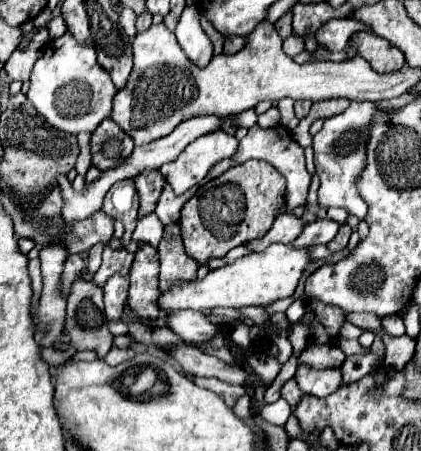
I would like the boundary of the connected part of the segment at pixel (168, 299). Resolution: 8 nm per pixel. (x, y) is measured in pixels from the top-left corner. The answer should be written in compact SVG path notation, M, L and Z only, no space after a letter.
M274 243L266 251L250 253L250 255L236 259L234 263L226 263L224 267L210 269L204 279L182 281L182 283L170 285L166 291L160 293L158 307L170 315L172 311L178 311L178 309L210 311L214 307L242 309L242 307L268 305L278 299L290 297L294 293L308 263L310 263L308 249L296 249L292 245Z

